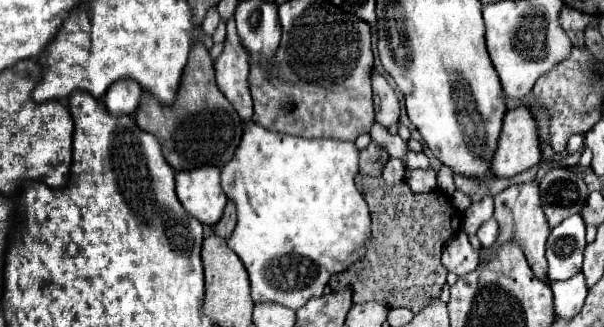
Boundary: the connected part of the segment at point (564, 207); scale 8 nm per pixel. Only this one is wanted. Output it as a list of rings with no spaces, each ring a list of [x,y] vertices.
[[[552,167],[540,181],[540,197],[546,221],[550,229],[554,229],[566,217],[582,211],[588,199],[588,189],[576,171]]]

